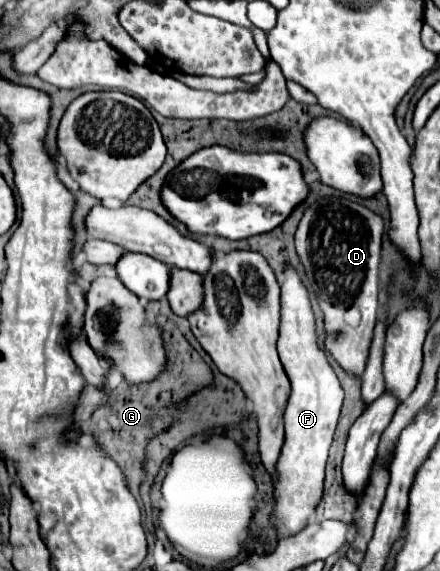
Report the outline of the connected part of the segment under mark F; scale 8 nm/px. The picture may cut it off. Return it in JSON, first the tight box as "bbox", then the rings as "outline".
{"bbox":[273,268,343,534],"outline":[[[285,268],[285,280],[281,284],[281,330],[277,342],[279,358],[291,380],[291,398],[285,412],[285,444],[277,462],[277,480],[273,482],[275,516],[273,524],[279,530],[279,514],[285,518],[289,534],[297,534],[309,524],[321,502],[327,452],[337,426],[343,390],[327,362],[325,352],[317,344],[315,316],[309,304],[307,288],[293,268]]]}

